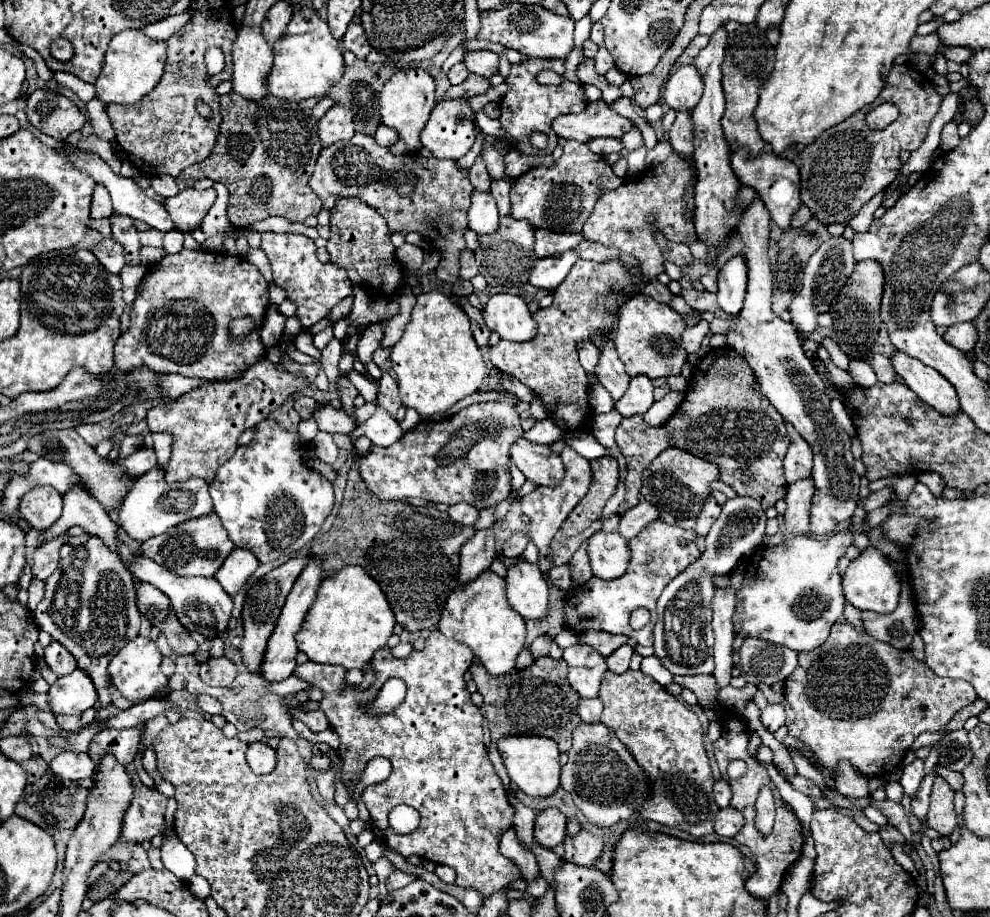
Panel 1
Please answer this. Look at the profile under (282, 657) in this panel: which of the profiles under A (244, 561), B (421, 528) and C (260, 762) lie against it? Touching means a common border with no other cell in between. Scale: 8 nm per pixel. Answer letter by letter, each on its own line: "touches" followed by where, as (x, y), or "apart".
A: apart
B: touches (318, 559)
C: apart

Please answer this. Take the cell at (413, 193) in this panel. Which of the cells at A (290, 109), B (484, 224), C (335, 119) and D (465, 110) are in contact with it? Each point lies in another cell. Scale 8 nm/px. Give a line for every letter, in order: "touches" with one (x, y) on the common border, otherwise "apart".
A: touches (310, 178)
B: touches (468, 208)
C: touches (340, 139)
D: touches (444, 158)

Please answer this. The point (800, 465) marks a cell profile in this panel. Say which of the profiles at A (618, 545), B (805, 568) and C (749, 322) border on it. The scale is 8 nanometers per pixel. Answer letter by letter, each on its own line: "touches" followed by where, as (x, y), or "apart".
A: apart
B: apart
C: touches (806, 441)

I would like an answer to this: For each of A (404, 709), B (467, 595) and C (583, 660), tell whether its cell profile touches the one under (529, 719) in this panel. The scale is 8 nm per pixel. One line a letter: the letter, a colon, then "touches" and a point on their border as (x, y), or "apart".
A: touches (496, 771)
B: touches (491, 673)
C: touches (568, 680)

